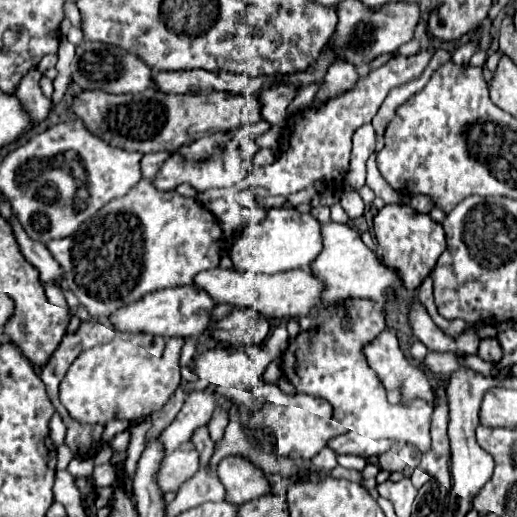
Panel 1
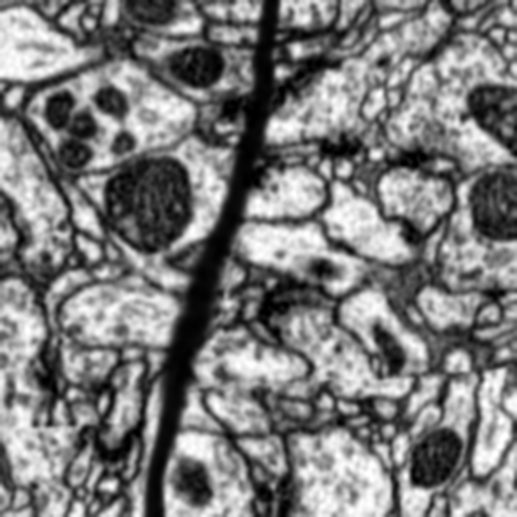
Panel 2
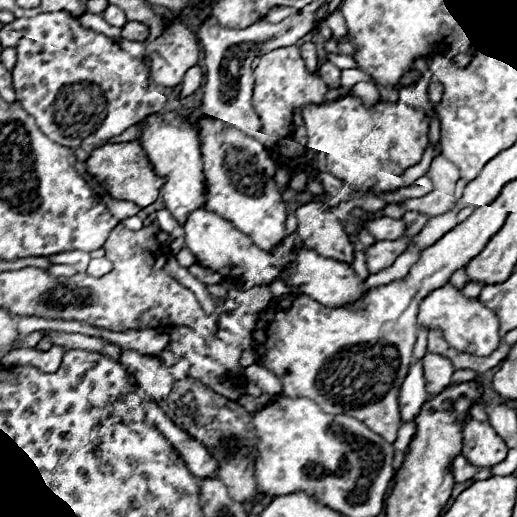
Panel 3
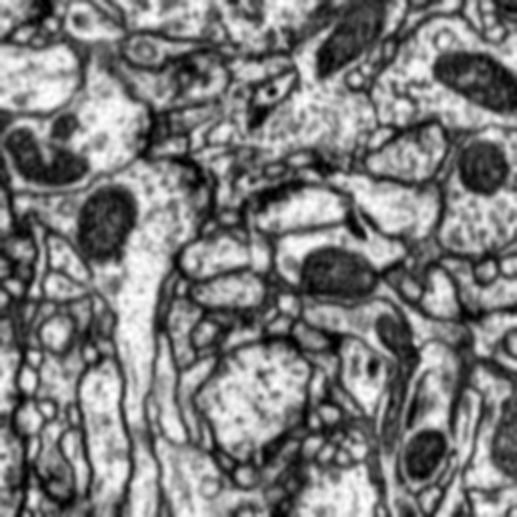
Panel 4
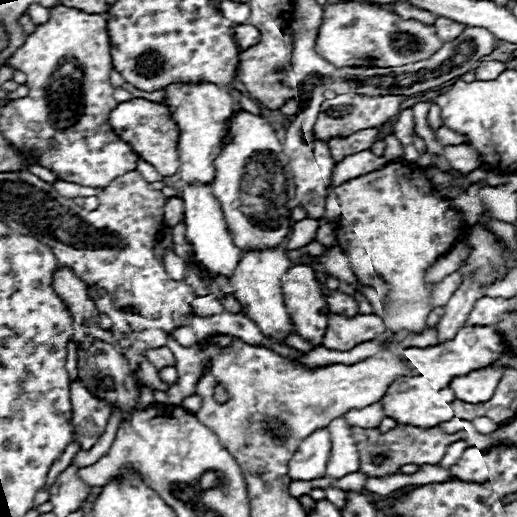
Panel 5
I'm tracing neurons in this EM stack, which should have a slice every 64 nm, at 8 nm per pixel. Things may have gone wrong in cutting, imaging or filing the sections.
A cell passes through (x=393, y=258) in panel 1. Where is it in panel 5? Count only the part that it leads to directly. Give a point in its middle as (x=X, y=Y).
(x=149, y=128)

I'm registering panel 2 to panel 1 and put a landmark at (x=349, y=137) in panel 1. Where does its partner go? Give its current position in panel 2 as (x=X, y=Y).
(x=361, y=94)

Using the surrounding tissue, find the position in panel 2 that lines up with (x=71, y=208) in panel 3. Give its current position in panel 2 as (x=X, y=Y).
(x=436, y=127)

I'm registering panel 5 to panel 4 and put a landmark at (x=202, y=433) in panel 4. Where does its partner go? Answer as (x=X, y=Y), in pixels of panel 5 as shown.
(x=435, y=265)

